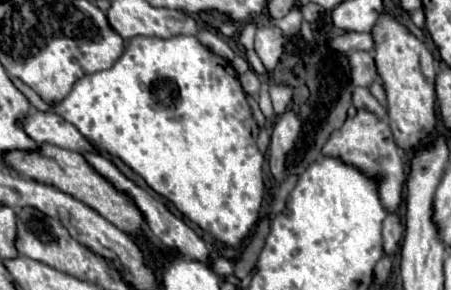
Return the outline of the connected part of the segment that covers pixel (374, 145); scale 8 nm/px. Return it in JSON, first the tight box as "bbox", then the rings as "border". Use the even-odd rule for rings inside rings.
{"bbox":[323,109,405,255],"border":[[[357,109],[355,117],[347,117],[343,127],[337,129],[335,133],[331,133],[329,141],[323,145],[323,155],[339,157],[339,159],[347,161],[349,165],[359,167],[367,175],[379,177],[381,203],[389,211],[387,219],[383,221],[383,241],[385,241],[383,245],[385,245],[385,255],[393,255],[399,249],[399,241],[403,235],[403,225],[399,223],[397,209],[401,203],[401,189],[403,189],[405,173],[403,173],[403,161],[399,157],[401,151],[399,151],[397,143],[393,141],[391,127],[383,119],[379,119],[375,113],[371,113],[367,109]]]}

